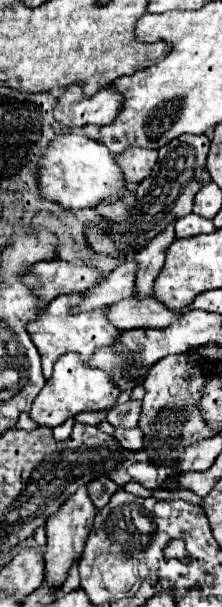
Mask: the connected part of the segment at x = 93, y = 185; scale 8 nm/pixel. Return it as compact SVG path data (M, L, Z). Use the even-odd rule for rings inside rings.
M66 134L58 136L42 158L42 176L40 188L42 196L58 202L64 208L96 208L98 204L106 202L112 204L122 198L122 192L128 190L128 182L118 166L114 154L98 140L80 134Z

